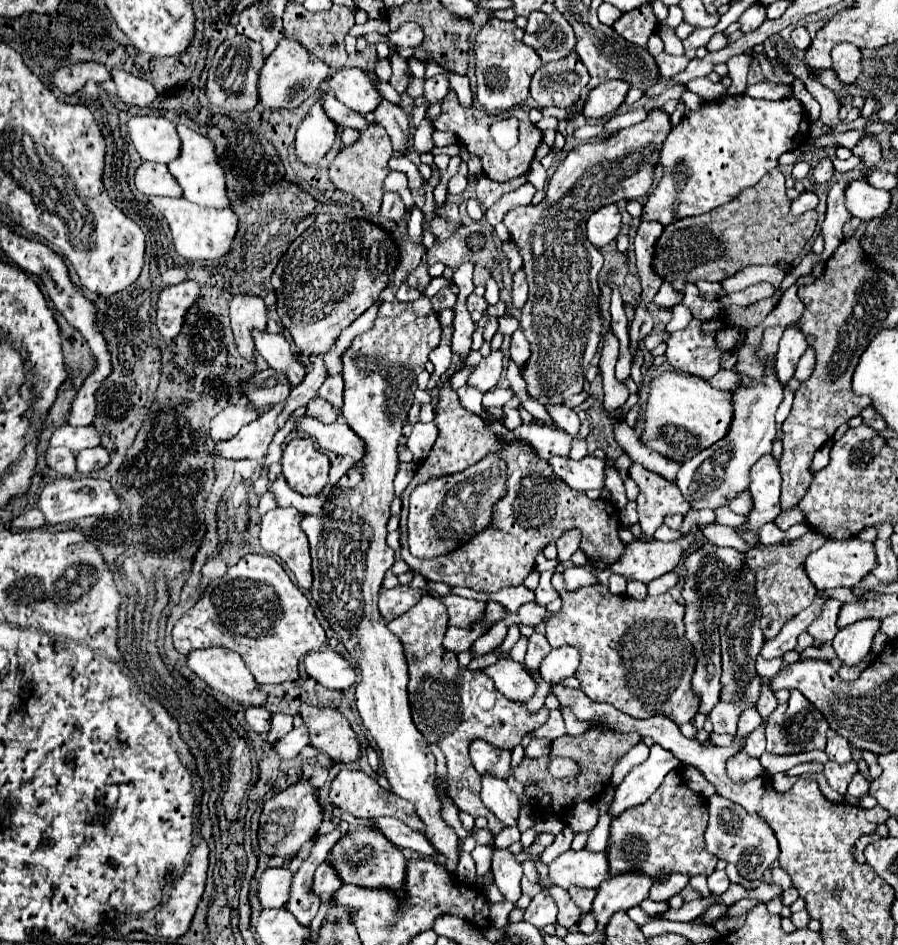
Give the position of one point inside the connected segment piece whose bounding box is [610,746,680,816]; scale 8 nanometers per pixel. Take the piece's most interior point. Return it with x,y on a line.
641,783

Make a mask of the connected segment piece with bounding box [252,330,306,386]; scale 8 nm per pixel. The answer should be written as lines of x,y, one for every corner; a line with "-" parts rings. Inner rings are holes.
252,330
252,338
256,344
256,352
268,362
270,368
286,374
286,378
296,386
304,380
306,370
294,358
290,344
284,334
270,334
266,330

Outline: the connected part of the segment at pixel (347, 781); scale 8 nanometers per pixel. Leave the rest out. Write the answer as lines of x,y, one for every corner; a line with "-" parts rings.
342,770
332,786
330,786
330,800
336,808
350,812
354,818
380,818
380,816
392,816
402,820
404,824
408,824
412,830
422,830
422,822
414,812
414,806
402,798
398,798
396,794
392,794
390,790
384,790
378,786
378,782
368,776
362,770

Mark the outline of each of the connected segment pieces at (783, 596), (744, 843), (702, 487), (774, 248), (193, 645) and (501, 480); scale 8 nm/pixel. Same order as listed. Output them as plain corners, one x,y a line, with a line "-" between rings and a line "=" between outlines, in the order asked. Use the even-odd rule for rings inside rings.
808,530
804,536
790,540
788,544
770,544
770,546
760,544
746,552
748,568
756,574
756,596
760,598
760,608
762,608
760,628
766,640
774,638
790,618
794,618
796,614
800,614
800,610
806,610
814,602
816,588
804,574
804,558
810,552
818,550
824,542
826,538
822,534
=
712,794
708,798
708,810
710,810
710,822
706,830
706,850
716,858
734,864
742,878
760,880
764,870
770,868
780,856
776,834
772,834
768,822
764,822
758,814
748,814
742,806
728,802
720,794
=
768,328
764,330
760,348
756,350
756,356
760,358
760,366
764,370
764,380
758,382
748,374
740,376
740,388
732,390
732,404
734,404
734,418
728,434
716,442
716,446
710,446
708,450
702,450
692,458
690,462
684,462
676,476
676,486
680,488
682,496
692,504
692,508
720,508
726,504
728,498
734,498
738,492
748,490
748,472
750,466
754,466
764,454
772,452
772,444
776,438
776,420
774,414
784,400
784,386
776,378
774,366
770,362
776,356
778,340
782,336
782,330
=
774,168
756,186
742,190
732,202
718,206
706,214
682,218
682,220
668,224
654,246
652,268
664,282
672,284
674,290
684,292
686,284
696,284
698,280
722,282
728,276
734,276
738,270
742,270
744,266
750,266
750,264
774,264
778,260
792,262
802,252
806,242
812,238
814,230
816,230
816,212
814,210
804,212
800,216
790,214
790,198
784,192
784,174
780,168
-
738,222
742,222
746,228
736,228
=
246,554
222,578
208,584
194,608
174,624
172,640
184,656
200,648
230,648
242,656
258,684
282,684
298,680
300,658
318,650
326,634
308,598
292,584
286,570
272,556
=
486,454
480,462
470,468
432,478
420,484
410,496
410,514
408,514
408,548
412,556
422,560
432,560
452,550
458,550
468,542
468,538
488,530
492,526
494,504
506,494
506,474
508,464
500,454

